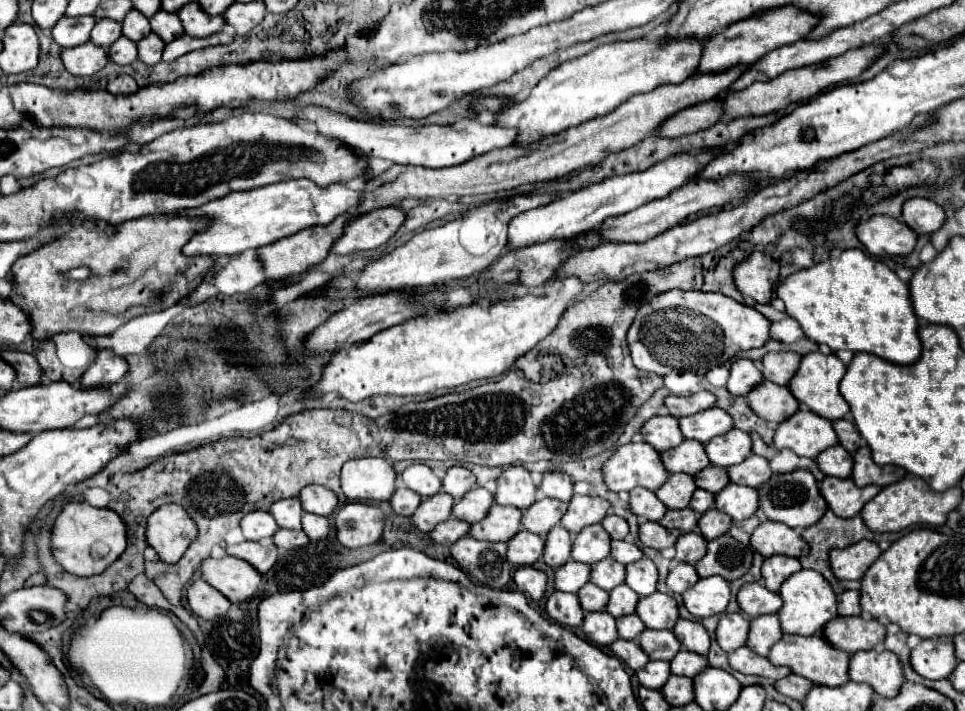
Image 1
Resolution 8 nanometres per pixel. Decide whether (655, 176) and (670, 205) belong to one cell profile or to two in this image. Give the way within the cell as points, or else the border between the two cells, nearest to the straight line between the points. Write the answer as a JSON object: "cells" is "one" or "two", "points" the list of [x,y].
{"cells":"two","points":[[629,212],[654,199],[662,199],[662,197],[666,197],[666,195],[669,195],[676,189],[682,188],[688,181],[693,180]]}

